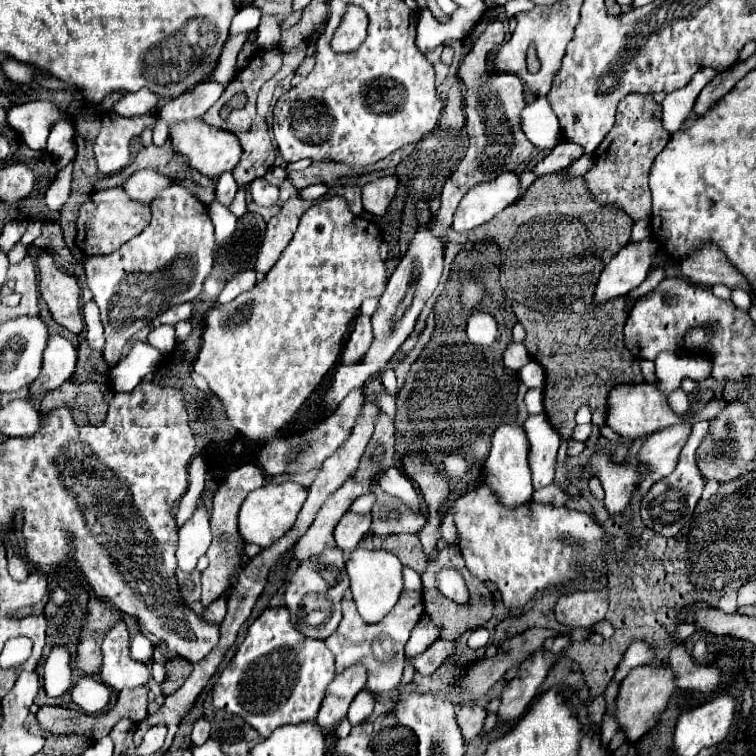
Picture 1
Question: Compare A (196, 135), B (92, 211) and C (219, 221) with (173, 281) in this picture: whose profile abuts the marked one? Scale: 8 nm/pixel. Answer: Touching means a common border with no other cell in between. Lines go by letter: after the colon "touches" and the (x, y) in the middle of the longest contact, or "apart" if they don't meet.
A: apart
B: touches (128, 239)
C: touches (212, 224)

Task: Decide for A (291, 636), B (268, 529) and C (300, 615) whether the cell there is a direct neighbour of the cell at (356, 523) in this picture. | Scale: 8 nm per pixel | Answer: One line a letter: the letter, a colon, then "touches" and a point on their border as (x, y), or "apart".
A: apart
B: apart
C: touches (341, 549)

